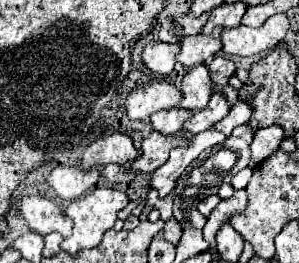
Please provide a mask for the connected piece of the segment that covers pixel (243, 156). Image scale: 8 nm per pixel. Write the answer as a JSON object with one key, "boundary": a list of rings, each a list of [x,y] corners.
{"boundary":[[[242,124],[242,126],[234,128],[232,136],[224,142],[224,148],[234,150],[234,152],[240,152],[240,154],[238,154],[238,162],[236,162],[236,166],[228,172],[230,176],[234,176],[236,172],[240,172],[242,168],[246,168],[246,166],[250,164],[250,144],[252,144],[254,134],[256,134],[254,128],[250,128],[248,124]]]}

